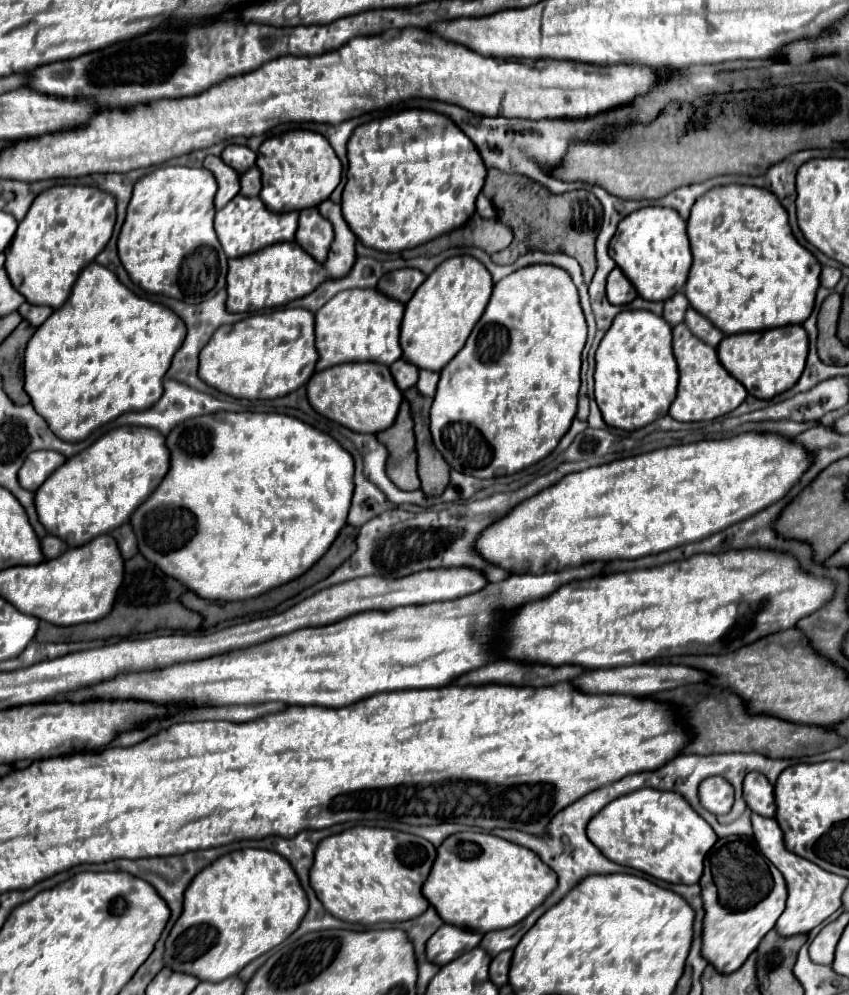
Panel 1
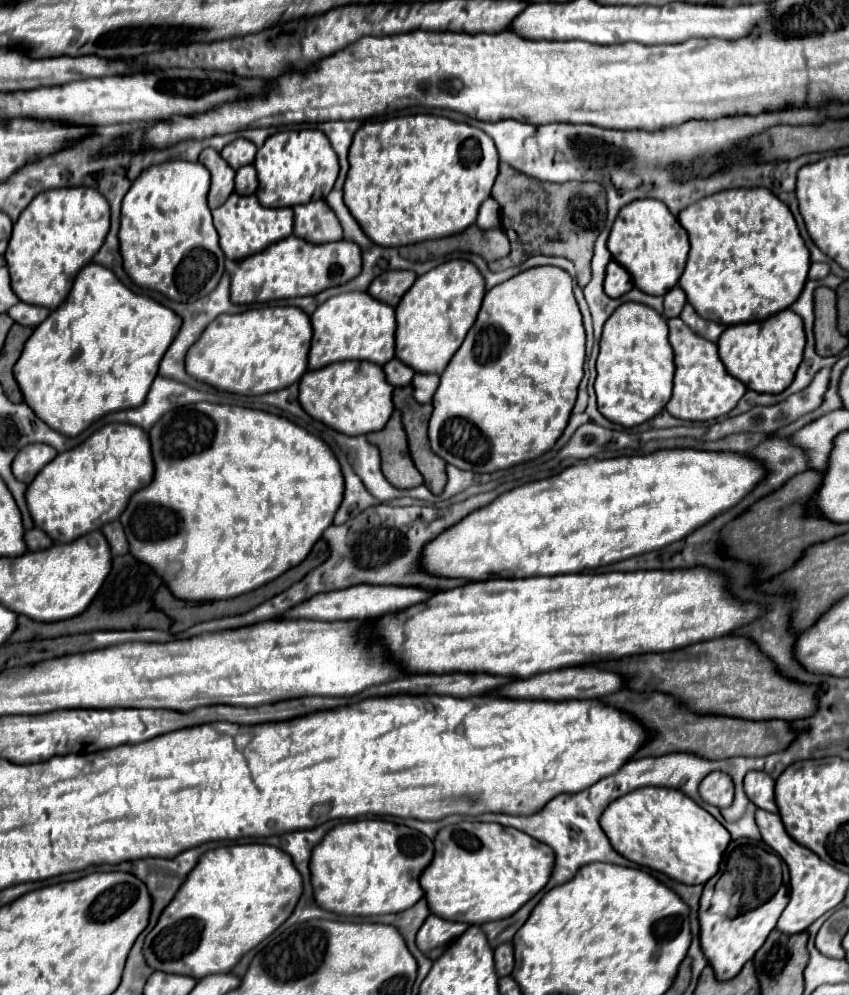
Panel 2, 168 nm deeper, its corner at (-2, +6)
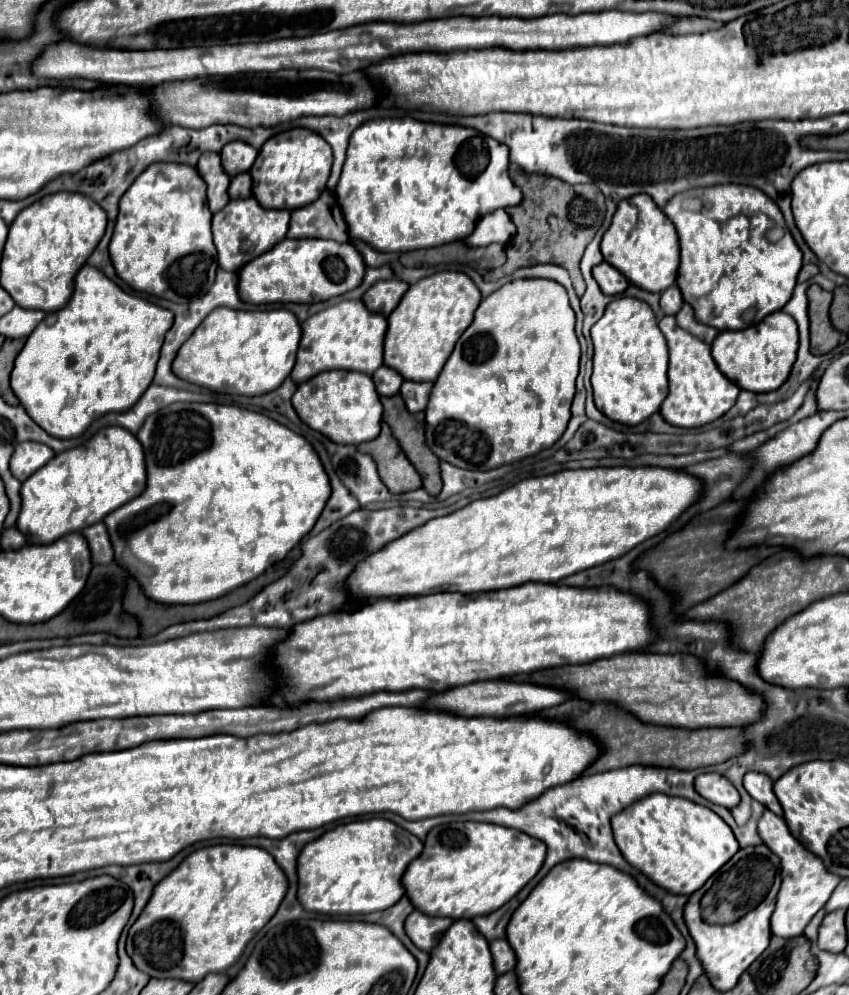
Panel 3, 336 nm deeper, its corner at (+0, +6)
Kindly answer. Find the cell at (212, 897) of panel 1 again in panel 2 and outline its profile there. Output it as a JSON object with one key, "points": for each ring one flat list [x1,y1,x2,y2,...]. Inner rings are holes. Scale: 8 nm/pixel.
{"points":[[257,843,213,849,199,859,197,867,189,873,175,899,163,911,159,923,147,935,143,947,145,959,155,971,189,975,195,979,213,973,229,973,245,953,249,953,263,939,273,935,273,931,289,919,301,895,301,875,299,871,295,871,295,865,285,851]]}

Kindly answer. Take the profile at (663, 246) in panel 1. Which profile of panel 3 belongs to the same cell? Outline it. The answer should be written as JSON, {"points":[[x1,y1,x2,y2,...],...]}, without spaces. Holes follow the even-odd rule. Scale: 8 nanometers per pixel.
{"points":[[645,193,633,195,619,203,609,229,601,239,601,253,609,265,645,291,661,293,675,283,679,267,677,231,665,213]]}

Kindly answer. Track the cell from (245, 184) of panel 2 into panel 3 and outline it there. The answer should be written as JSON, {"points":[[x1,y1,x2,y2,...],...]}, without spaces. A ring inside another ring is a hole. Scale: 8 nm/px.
{"points":[[241,173,241,175,237,175,237,177,231,179,229,197,231,197,231,199,251,197,251,175,249,175,249,173]]}

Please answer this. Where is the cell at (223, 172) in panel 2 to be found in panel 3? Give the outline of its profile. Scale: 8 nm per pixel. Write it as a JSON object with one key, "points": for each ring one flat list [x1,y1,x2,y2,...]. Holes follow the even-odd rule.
{"points":[[205,151,205,155,201,155,201,159,197,163,197,171,203,177,203,181,207,183,207,205,211,209,211,213,221,211,229,203,227,187,231,183,231,177,225,175,219,153]]}

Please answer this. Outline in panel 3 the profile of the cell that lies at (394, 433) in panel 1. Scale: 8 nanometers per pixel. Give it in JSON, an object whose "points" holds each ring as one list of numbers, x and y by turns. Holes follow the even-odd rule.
{"points":[[385,423,381,427,381,433,377,439,357,445,357,449,375,459,379,477,393,495,407,493,407,491,421,487,421,477,419,477,417,469,405,457,397,439,391,435,391,429]]}

